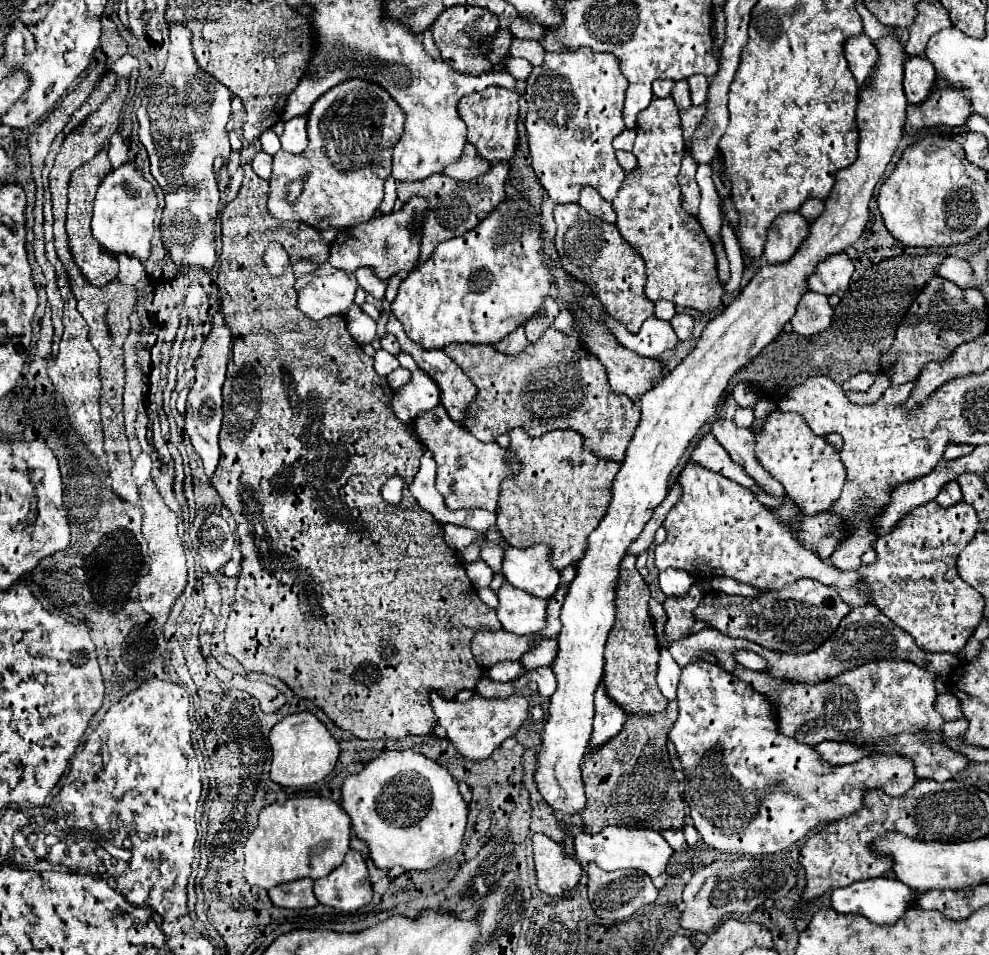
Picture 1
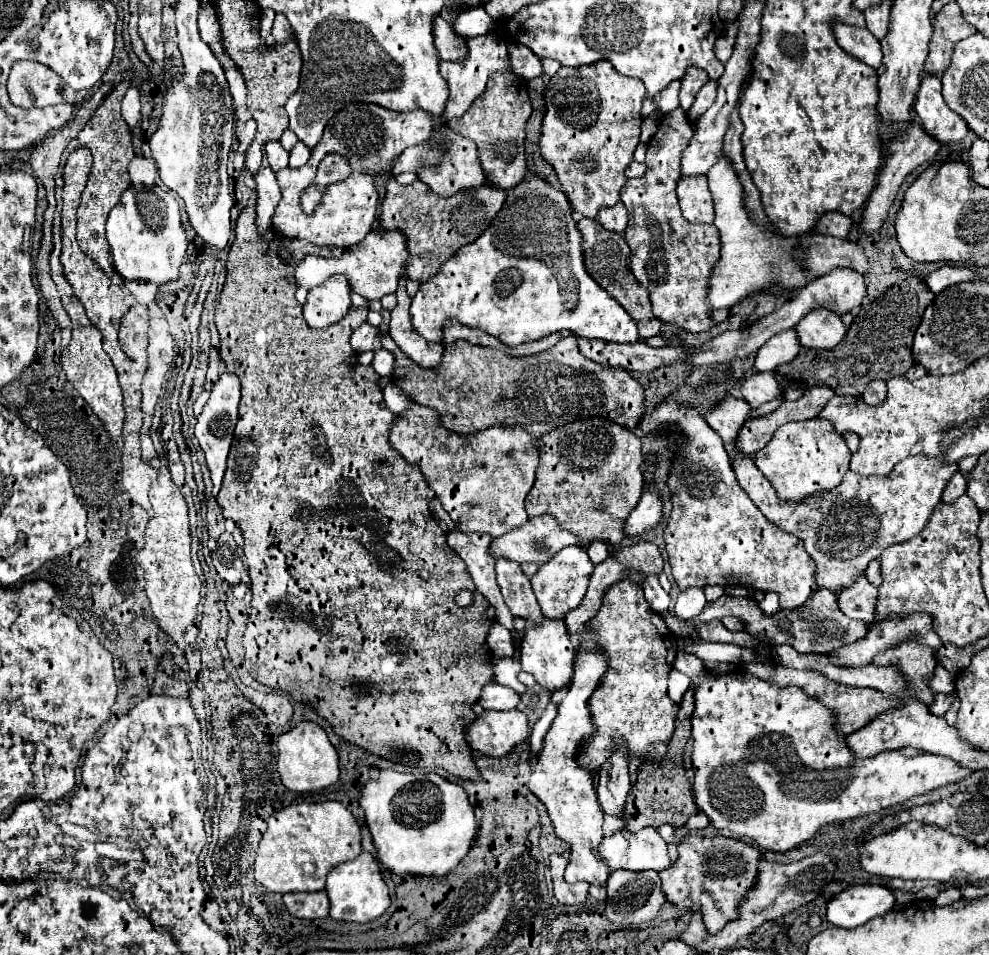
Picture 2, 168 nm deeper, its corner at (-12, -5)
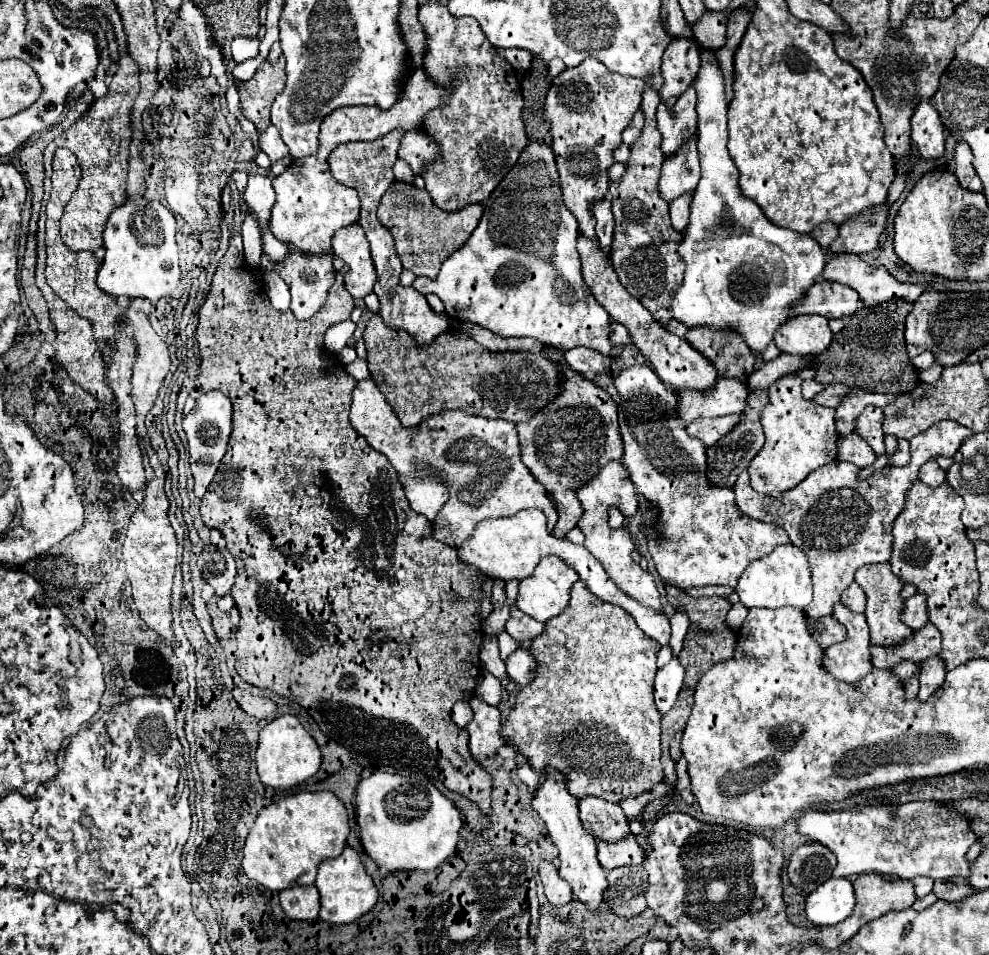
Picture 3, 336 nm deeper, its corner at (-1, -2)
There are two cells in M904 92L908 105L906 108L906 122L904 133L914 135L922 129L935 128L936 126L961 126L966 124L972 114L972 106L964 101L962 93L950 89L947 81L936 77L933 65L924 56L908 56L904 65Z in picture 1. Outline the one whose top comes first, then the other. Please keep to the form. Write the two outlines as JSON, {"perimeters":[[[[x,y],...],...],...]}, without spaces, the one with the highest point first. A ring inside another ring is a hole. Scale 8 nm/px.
{"perimeters":[[[[908,56],[904,65],[904,92],[908,105],[922,105],[934,91],[937,77],[924,56]]],[[[938,77],[934,91],[922,105],[907,105],[904,133],[914,135],[922,129],[936,126],[961,126],[972,114],[972,106],[964,101],[962,93],[950,89],[947,81]]]]}

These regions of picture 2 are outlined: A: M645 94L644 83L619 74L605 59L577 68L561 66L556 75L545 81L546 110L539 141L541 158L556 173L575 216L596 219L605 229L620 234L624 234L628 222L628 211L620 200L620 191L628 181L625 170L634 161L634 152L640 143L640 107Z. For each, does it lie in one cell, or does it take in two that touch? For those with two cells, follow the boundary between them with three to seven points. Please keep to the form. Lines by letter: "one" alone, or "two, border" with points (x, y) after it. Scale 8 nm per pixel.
A: two, border (619, 200), (611, 206), (602, 206), (598, 210), (596, 218)

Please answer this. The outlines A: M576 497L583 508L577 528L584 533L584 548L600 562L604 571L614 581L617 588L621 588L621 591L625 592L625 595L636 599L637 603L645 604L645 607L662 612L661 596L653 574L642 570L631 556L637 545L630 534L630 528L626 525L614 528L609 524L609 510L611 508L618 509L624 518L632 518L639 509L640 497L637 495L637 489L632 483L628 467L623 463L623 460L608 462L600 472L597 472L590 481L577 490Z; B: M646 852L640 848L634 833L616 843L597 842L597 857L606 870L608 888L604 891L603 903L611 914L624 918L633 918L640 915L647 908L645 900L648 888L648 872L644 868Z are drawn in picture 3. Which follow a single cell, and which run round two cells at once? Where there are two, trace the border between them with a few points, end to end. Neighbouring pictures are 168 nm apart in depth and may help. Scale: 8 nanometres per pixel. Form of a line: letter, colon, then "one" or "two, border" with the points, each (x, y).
A: one
B: two, border (642, 865), (622, 865), (613, 867), (606, 872)

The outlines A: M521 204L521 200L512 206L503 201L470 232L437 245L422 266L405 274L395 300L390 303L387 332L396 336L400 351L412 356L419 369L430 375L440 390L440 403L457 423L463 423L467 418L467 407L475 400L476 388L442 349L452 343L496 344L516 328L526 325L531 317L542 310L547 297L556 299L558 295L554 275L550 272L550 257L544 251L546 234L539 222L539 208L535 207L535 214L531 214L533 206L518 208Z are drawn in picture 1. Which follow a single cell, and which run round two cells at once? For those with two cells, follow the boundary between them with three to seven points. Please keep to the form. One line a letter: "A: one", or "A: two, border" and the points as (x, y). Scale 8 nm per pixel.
A: two, border (391, 313), (413, 341), (429, 349), (441, 350)

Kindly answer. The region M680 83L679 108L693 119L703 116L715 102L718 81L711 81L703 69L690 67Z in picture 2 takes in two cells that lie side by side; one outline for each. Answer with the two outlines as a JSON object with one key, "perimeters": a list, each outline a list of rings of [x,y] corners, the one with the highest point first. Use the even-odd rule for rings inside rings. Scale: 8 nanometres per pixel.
{"perimeters":[[[[690,67],[686,75],[680,80],[679,108],[689,112],[695,96],[707,81],[710,81],[707,72],[703,71],[703,69]]],[[[707,81],[703,88],[699,90],[699,93],[695,96],[693,105],[691,109],[689,109],[688,114],[693,119],[699,118],[699,116],[703,116],[705,111],[712,107],[713,102],[715,102],[715,98],[717,96],[718,89],[718,81]]]]}

